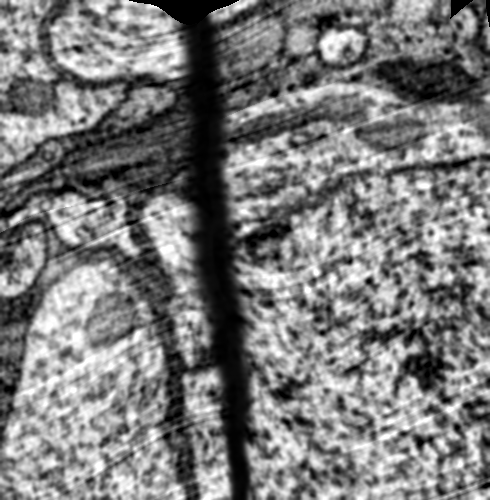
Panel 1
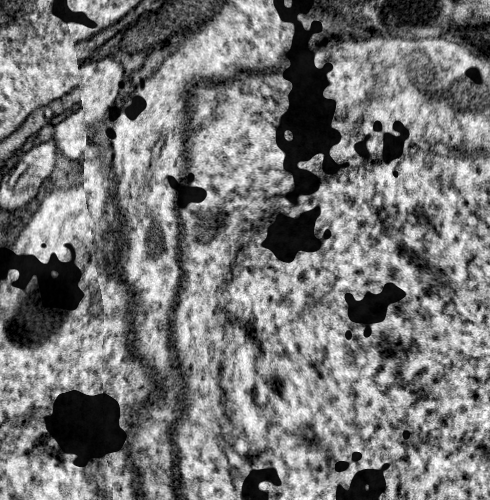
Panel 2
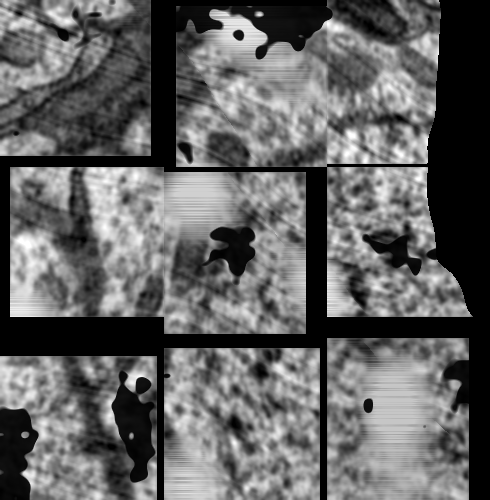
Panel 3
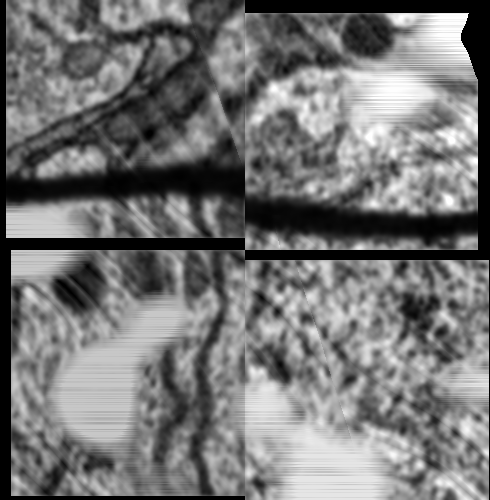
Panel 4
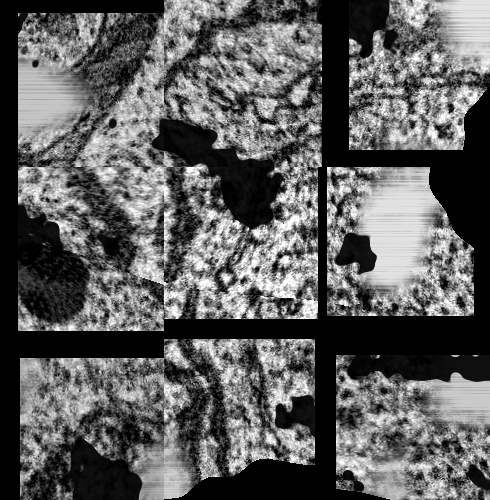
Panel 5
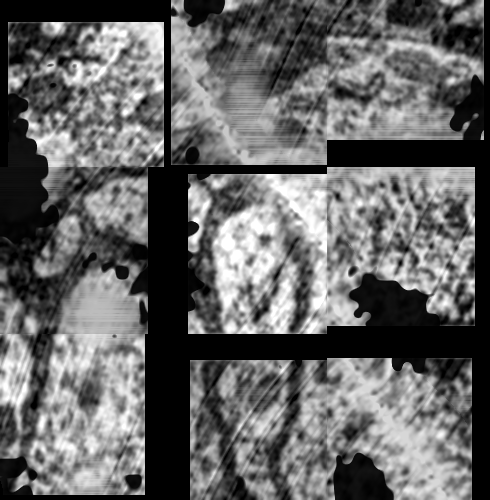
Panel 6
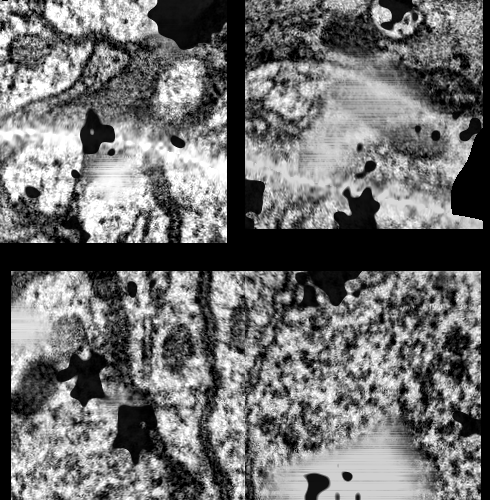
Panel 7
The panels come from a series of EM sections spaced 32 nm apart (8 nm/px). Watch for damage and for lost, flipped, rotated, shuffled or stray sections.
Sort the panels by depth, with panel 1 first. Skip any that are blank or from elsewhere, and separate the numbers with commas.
1, 3, 6, 7, 4, 2, 5

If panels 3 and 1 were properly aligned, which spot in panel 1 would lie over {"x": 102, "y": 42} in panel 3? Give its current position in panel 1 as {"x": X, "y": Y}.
{"x": 159, "y": 97}

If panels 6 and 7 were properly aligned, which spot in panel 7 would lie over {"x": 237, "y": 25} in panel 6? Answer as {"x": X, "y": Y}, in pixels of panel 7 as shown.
{"x": 142, "y": 54}

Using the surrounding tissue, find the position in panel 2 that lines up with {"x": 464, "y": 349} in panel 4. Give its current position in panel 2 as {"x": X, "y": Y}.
{"x": 442, "y": 392}

